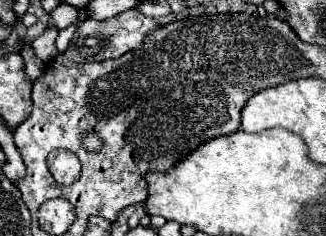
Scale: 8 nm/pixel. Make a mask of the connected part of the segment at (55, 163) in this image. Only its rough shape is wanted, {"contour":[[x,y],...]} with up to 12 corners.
{"contour":[[54,150],[48,168],[57,183],[69,185],[81,173],[79,158]]}

